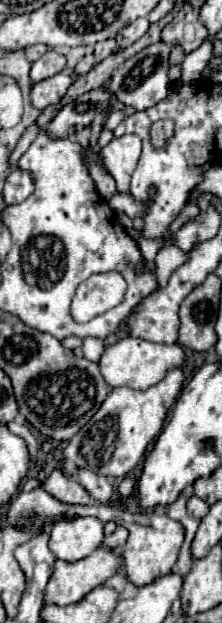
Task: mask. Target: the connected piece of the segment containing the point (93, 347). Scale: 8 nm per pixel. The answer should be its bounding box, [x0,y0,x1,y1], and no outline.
[82,337,104,361]

